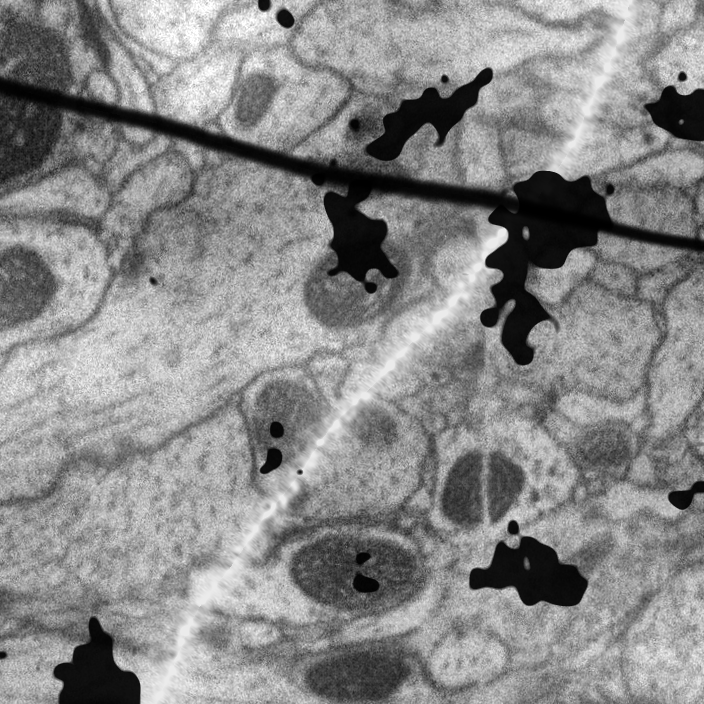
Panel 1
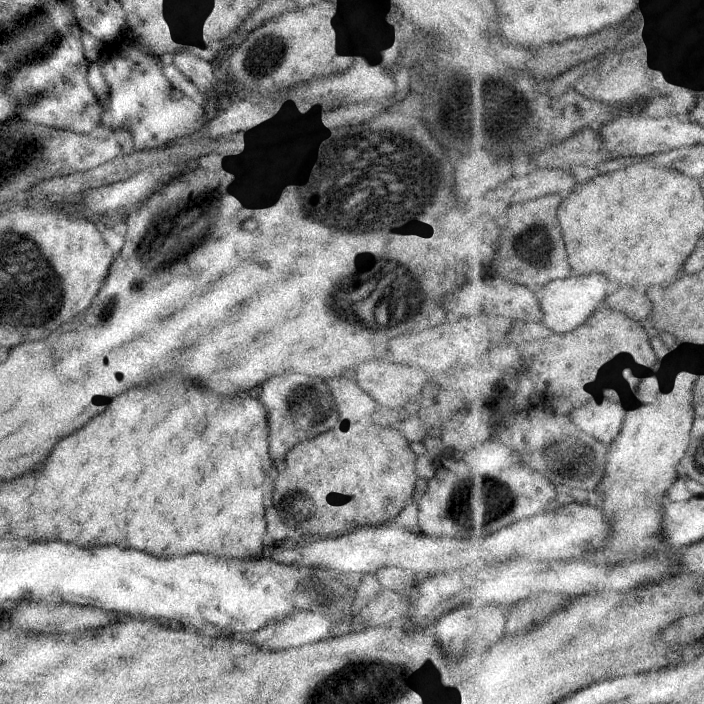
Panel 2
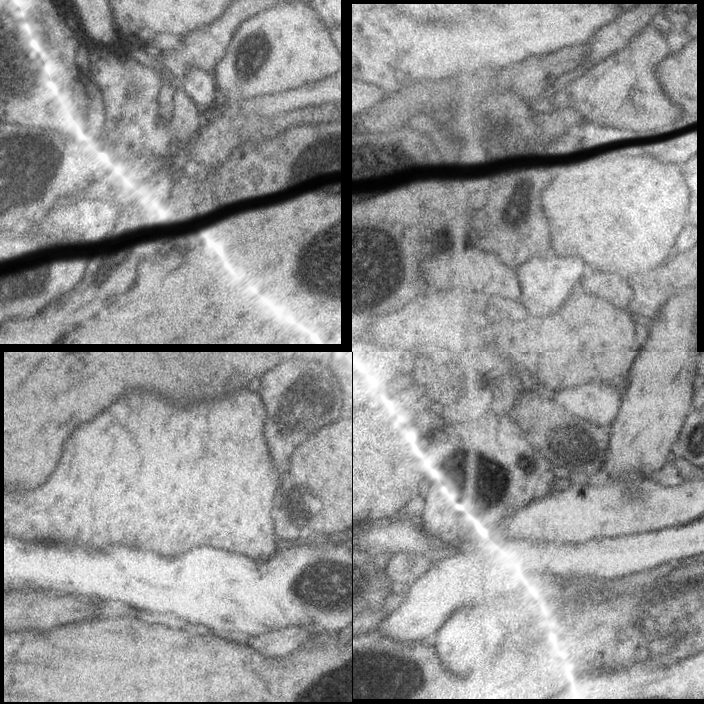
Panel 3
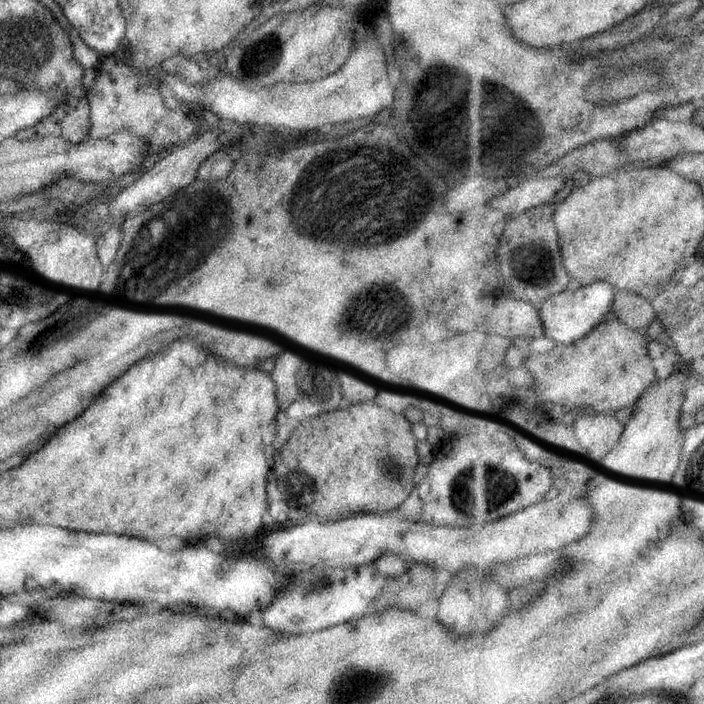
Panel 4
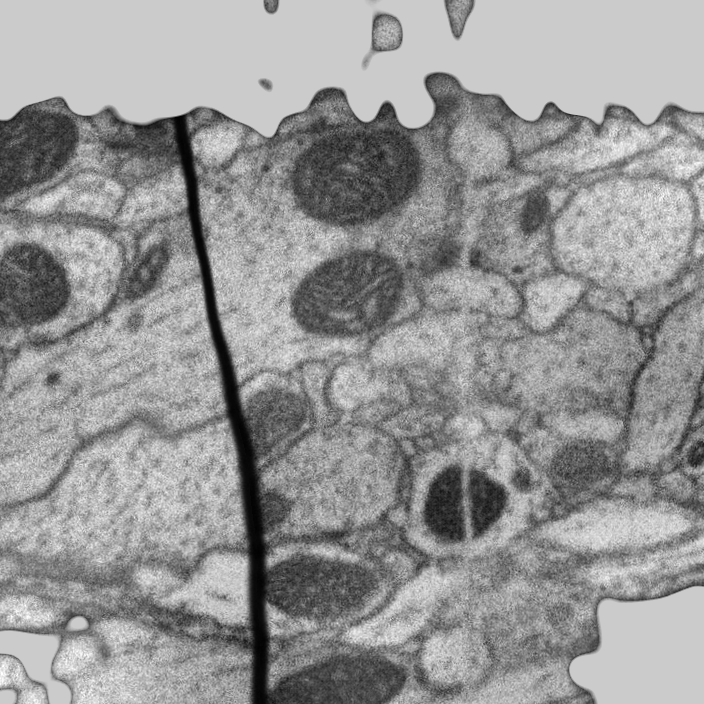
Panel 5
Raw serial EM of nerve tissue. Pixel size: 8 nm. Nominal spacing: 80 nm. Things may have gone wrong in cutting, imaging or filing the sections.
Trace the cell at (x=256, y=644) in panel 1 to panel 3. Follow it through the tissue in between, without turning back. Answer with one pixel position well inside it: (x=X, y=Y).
(x=280, y=642)

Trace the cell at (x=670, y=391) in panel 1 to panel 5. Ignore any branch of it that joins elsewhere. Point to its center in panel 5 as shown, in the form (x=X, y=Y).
(x=666, y=396)

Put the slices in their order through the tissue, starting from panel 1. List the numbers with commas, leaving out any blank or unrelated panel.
1, 5, 3, 2, 4

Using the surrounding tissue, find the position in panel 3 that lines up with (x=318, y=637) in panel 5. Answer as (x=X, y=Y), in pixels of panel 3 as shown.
(x=343, y=636)

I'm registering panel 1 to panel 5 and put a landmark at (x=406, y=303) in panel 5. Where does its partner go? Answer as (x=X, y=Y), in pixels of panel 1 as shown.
(x=422, y=289)

